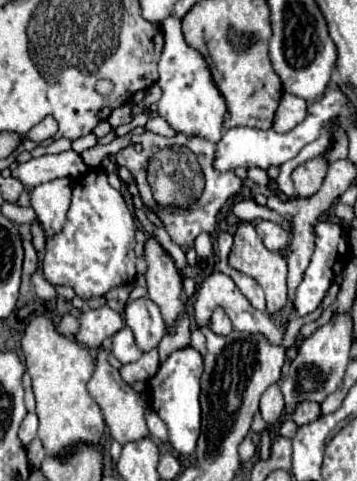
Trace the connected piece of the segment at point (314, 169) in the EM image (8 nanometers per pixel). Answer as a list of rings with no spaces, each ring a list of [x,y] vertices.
[[[324,154],[300,164],[292,172],[292,182],[294,182],[296,194],[298,196],[312,196],[320,188],[322,180],[324,180],[326,168],[328,168],[328,160],[326,160]]]

